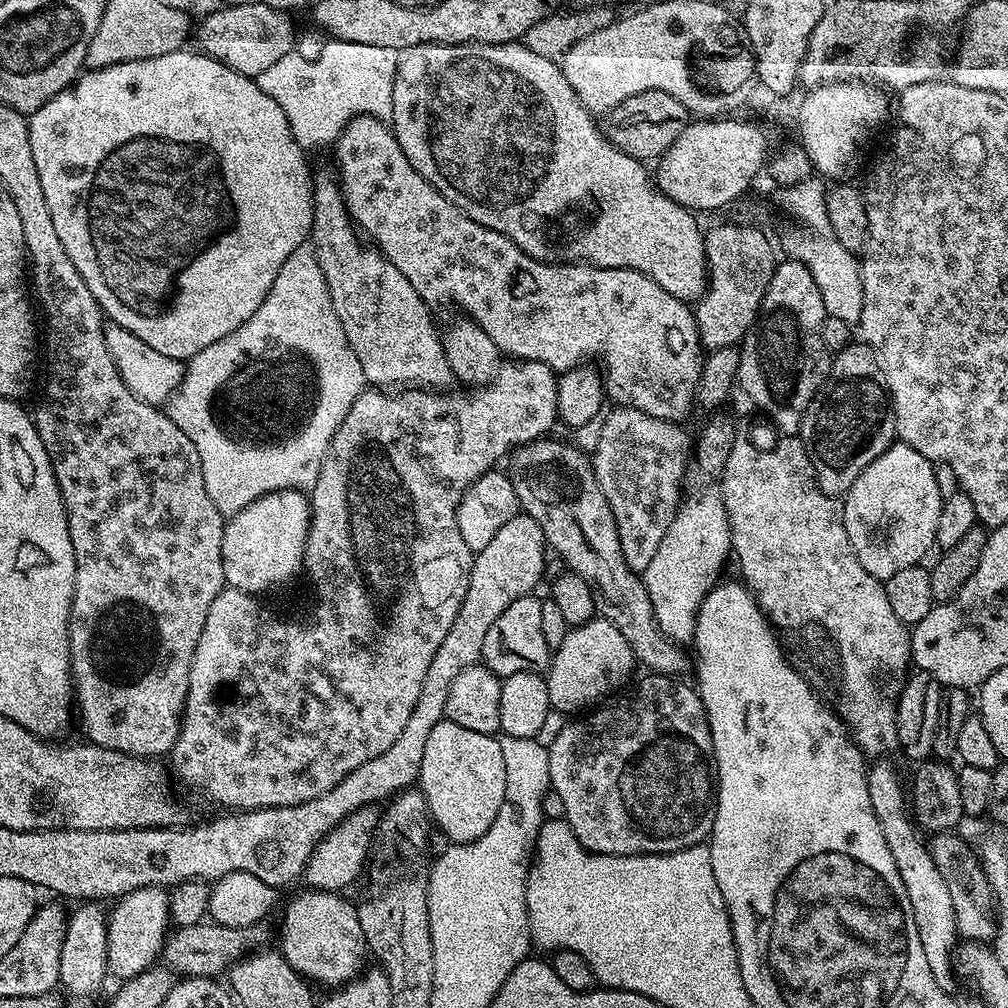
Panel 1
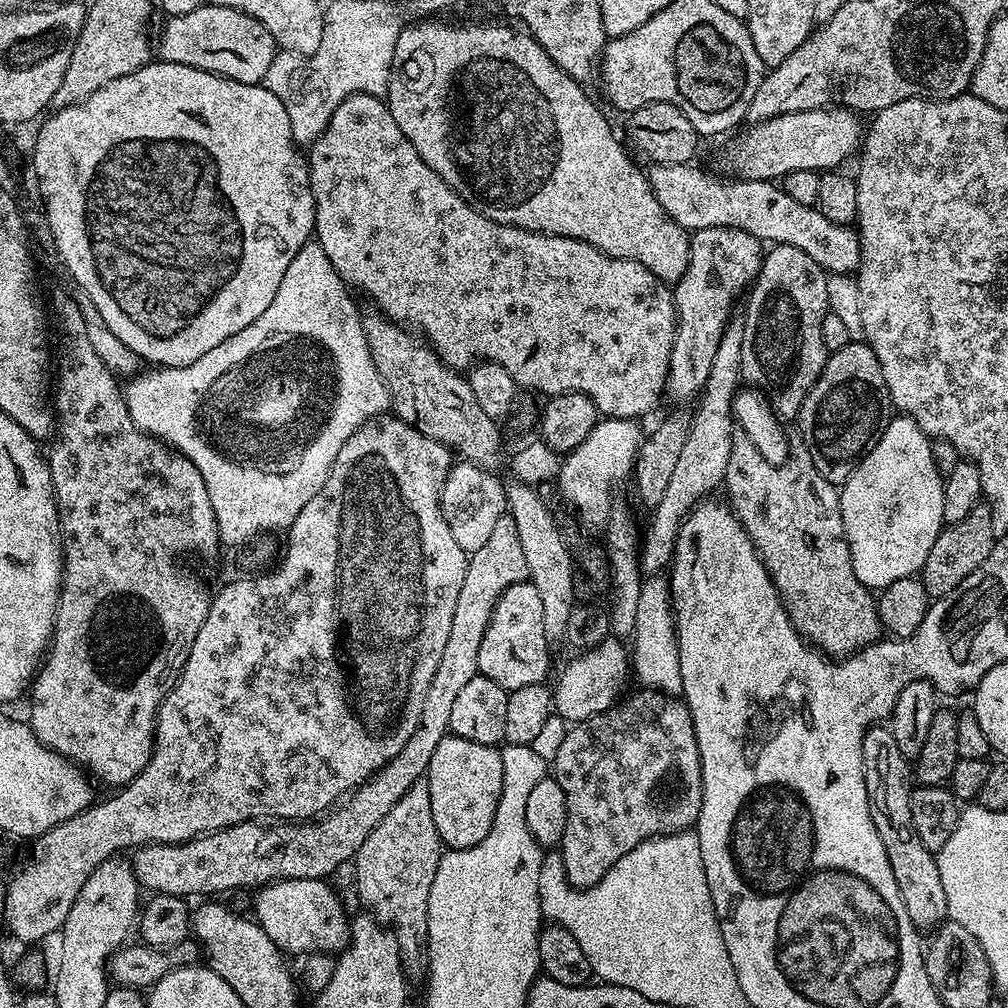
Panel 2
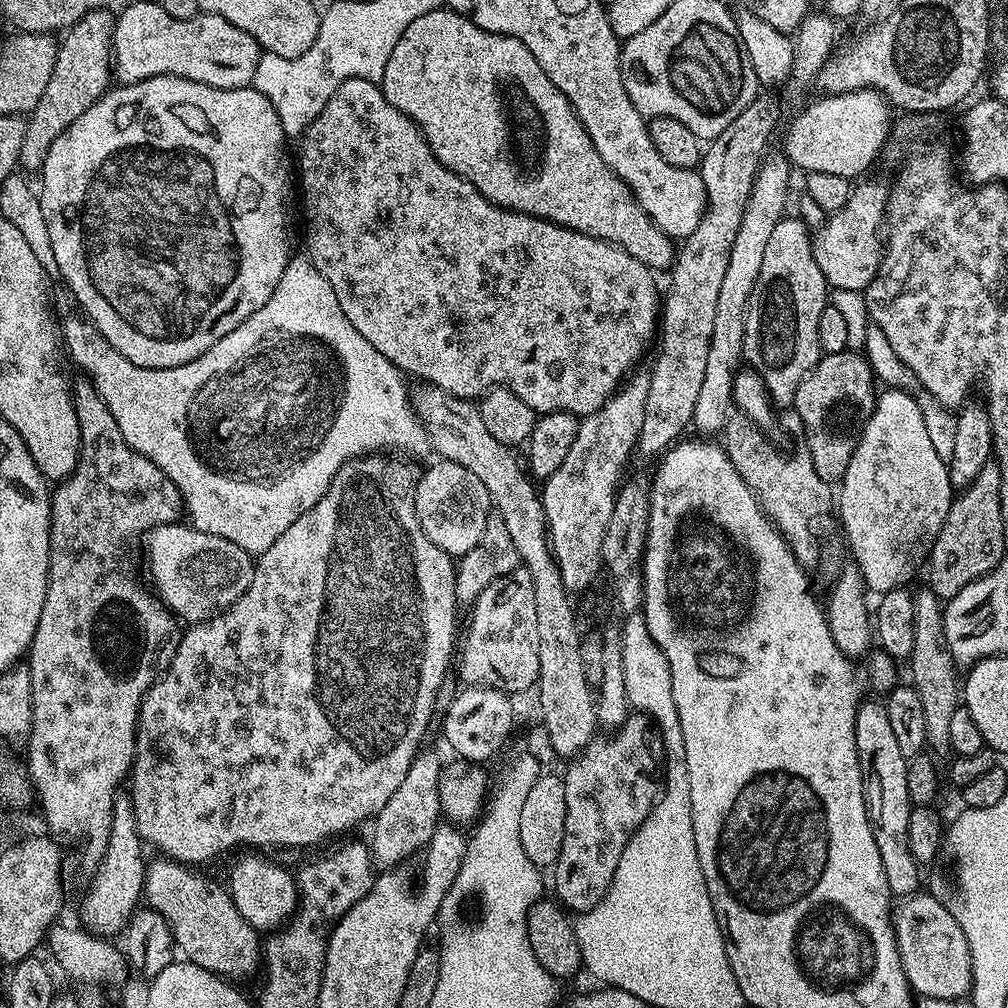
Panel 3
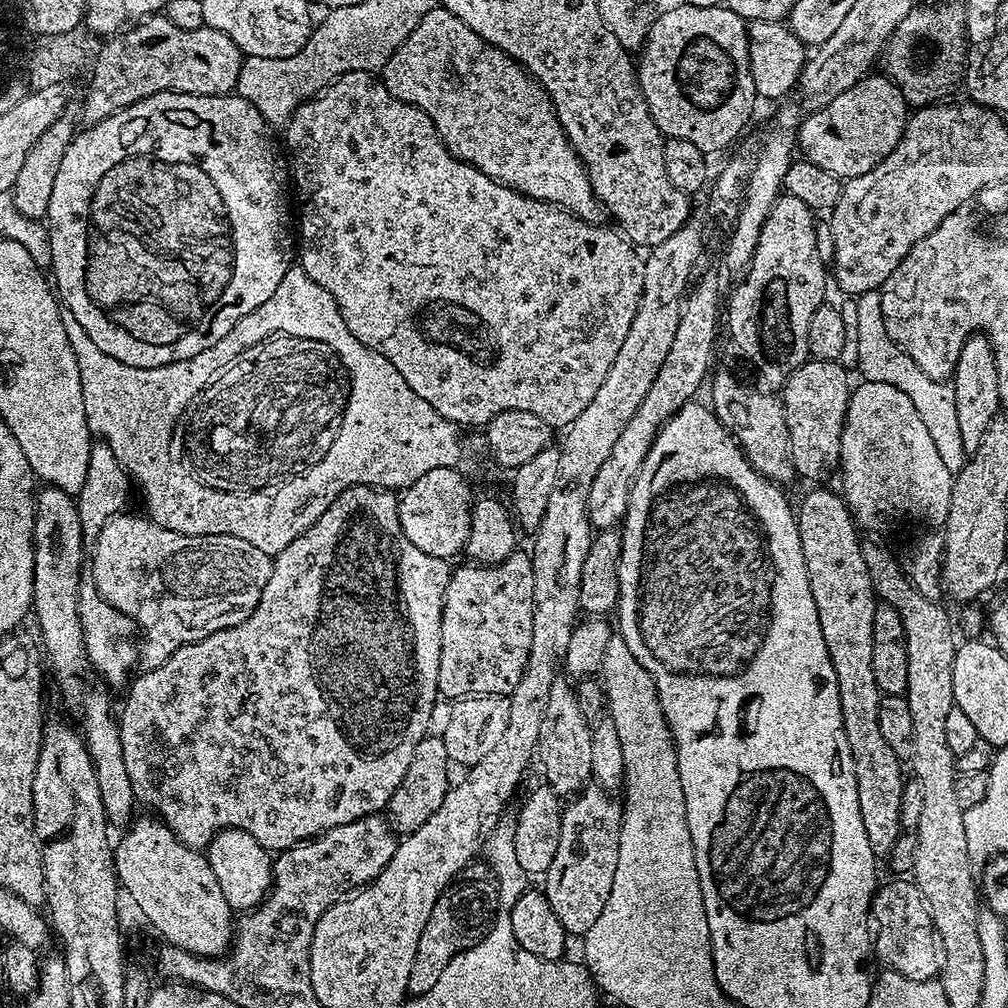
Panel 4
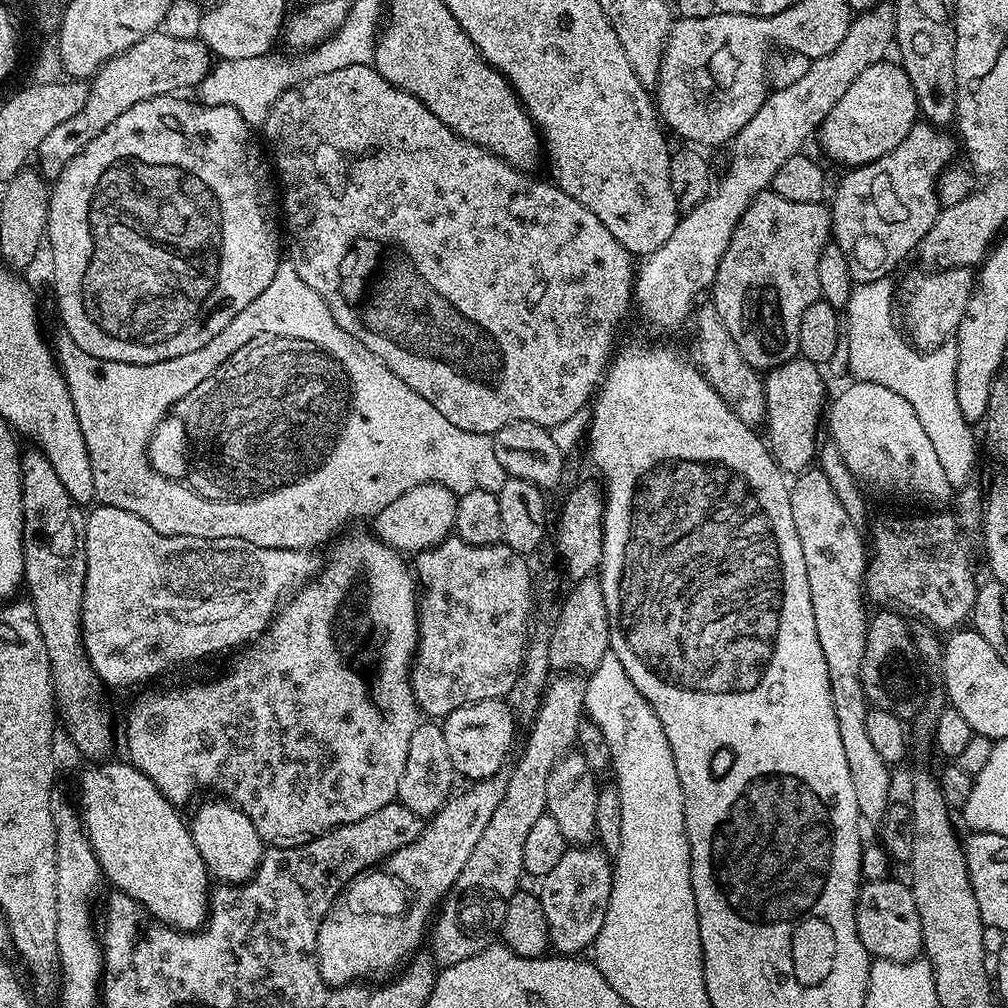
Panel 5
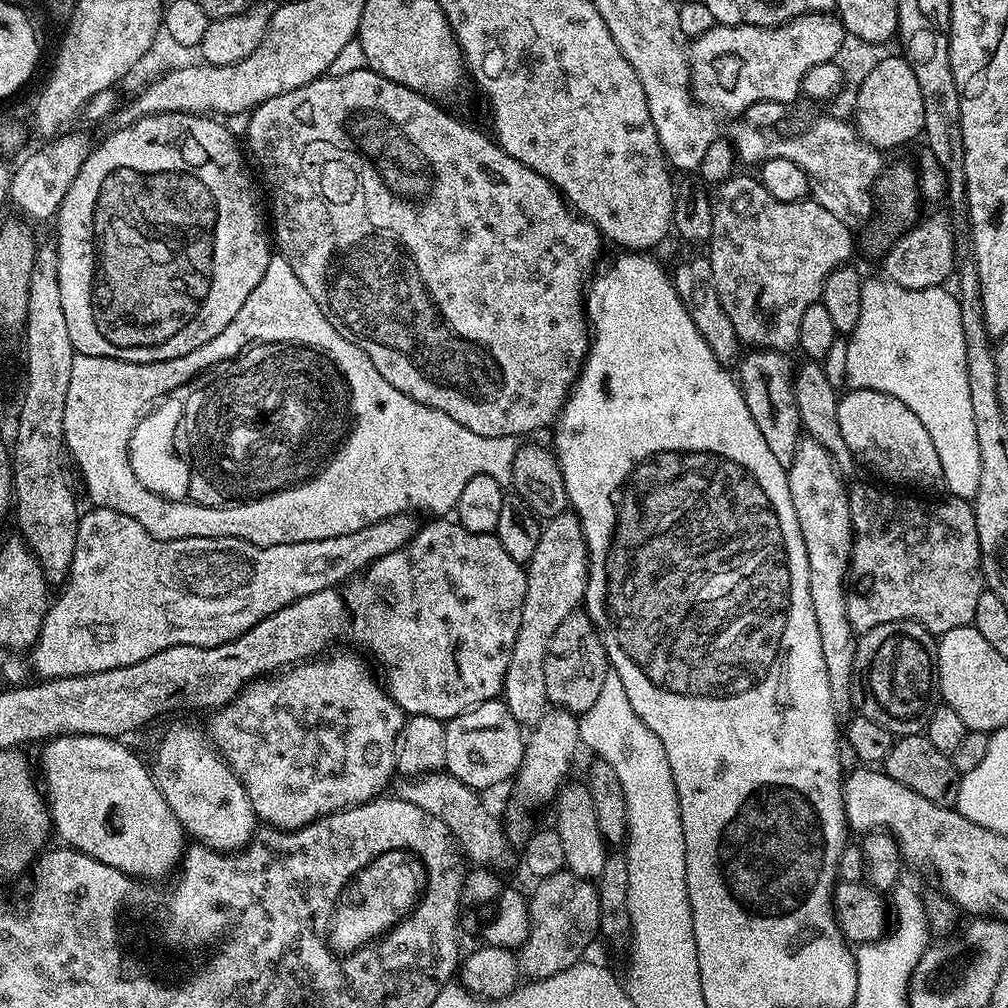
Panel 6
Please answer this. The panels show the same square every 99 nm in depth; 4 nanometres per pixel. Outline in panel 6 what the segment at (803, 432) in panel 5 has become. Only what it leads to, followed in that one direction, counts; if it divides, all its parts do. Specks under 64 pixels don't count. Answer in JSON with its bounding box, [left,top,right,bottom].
[738,350,802,466]

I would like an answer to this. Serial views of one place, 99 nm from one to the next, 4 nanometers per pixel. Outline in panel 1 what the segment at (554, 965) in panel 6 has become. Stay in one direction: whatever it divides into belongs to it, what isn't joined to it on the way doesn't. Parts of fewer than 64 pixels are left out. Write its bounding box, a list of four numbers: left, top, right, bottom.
[547,674,716,856]

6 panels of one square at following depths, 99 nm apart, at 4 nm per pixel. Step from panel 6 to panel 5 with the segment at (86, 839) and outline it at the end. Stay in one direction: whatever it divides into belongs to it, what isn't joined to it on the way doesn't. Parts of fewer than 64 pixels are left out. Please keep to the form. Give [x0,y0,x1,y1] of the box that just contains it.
[78,759,210,932]

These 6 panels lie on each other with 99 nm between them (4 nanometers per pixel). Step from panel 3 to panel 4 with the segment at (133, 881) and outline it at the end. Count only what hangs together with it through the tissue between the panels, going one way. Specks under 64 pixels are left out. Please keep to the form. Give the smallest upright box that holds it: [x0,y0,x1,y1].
[32,487,138,830]

